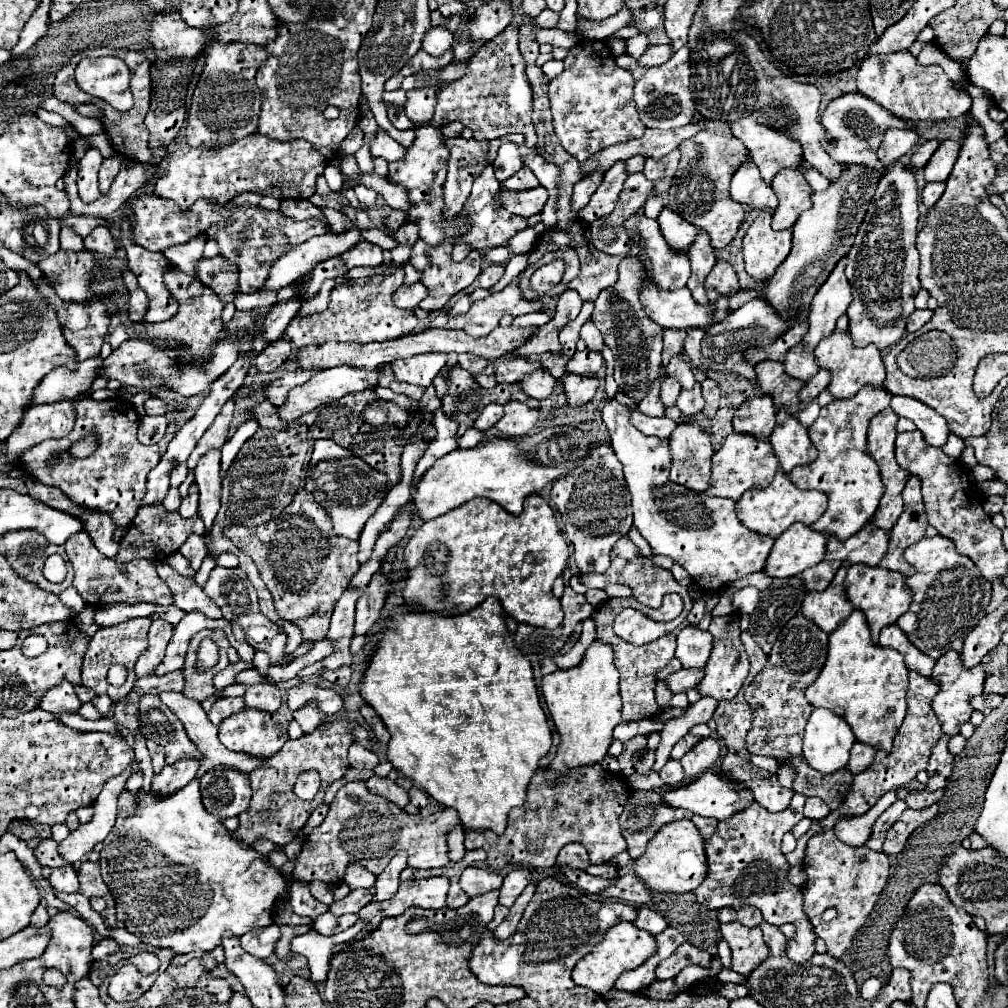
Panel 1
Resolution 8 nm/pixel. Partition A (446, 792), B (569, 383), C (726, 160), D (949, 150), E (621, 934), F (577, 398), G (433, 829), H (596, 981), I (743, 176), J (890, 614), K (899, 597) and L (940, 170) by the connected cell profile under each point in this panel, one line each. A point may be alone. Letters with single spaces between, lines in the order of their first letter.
A
B F
C
D L
E H
G
I
J K

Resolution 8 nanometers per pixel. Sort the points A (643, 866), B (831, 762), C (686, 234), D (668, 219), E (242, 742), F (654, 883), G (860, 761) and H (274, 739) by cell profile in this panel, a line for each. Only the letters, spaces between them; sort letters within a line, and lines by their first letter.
A F
B
C D
E H
G

